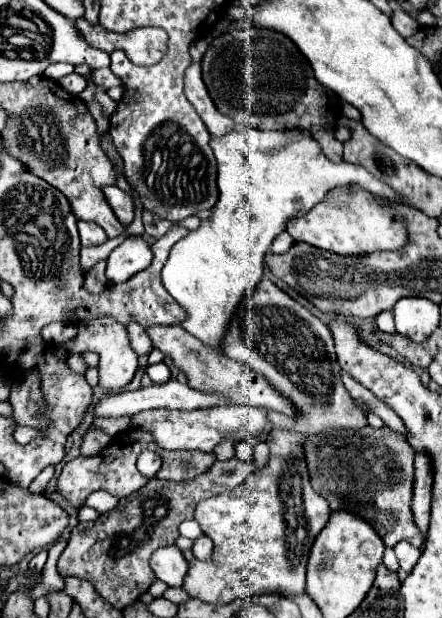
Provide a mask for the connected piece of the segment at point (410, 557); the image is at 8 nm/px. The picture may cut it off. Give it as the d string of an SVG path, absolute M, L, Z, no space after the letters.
M399 541L399 543L393 547L393 551L395 551L397 559L399 559L401 569L407 571L407 573L415 567L415 563L419 561L419 555L421 555L421 551L415 549L415 547L411 547L407 541Z

